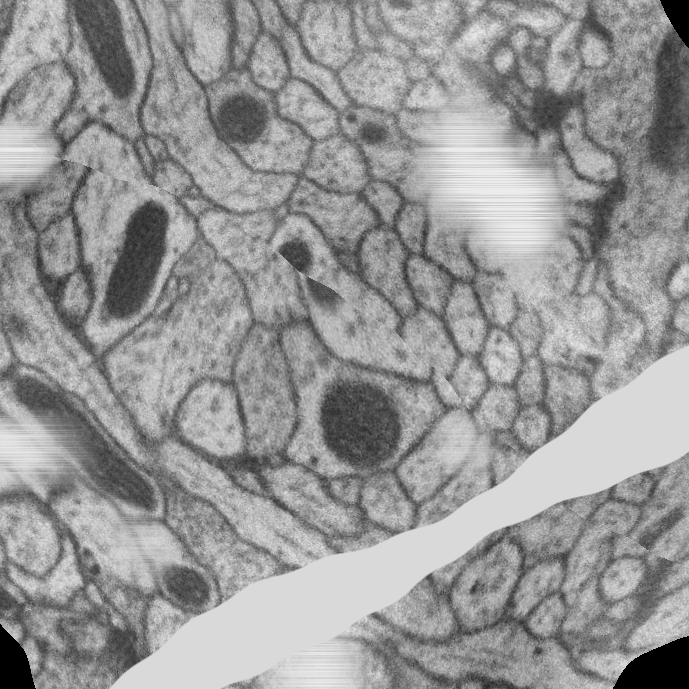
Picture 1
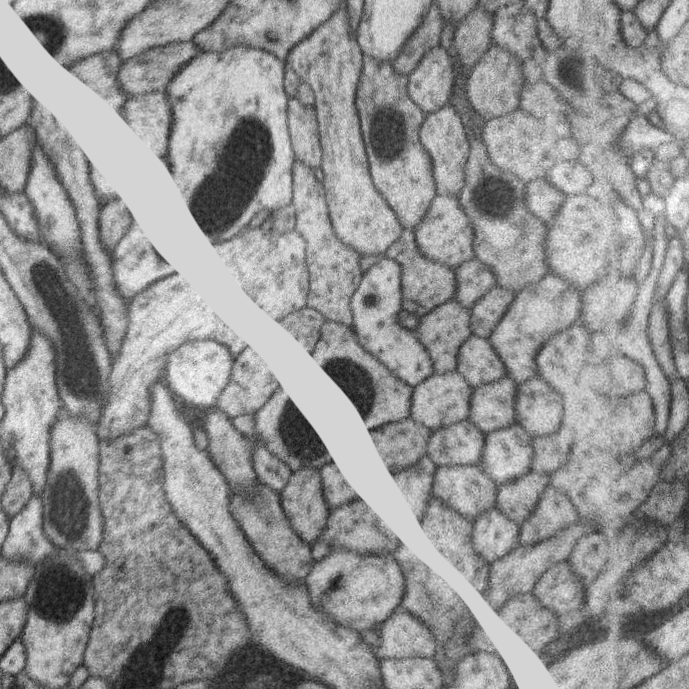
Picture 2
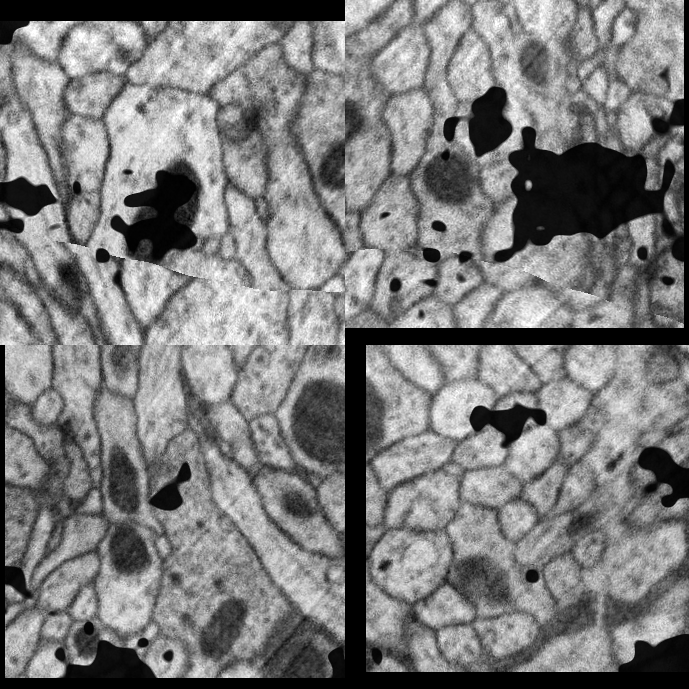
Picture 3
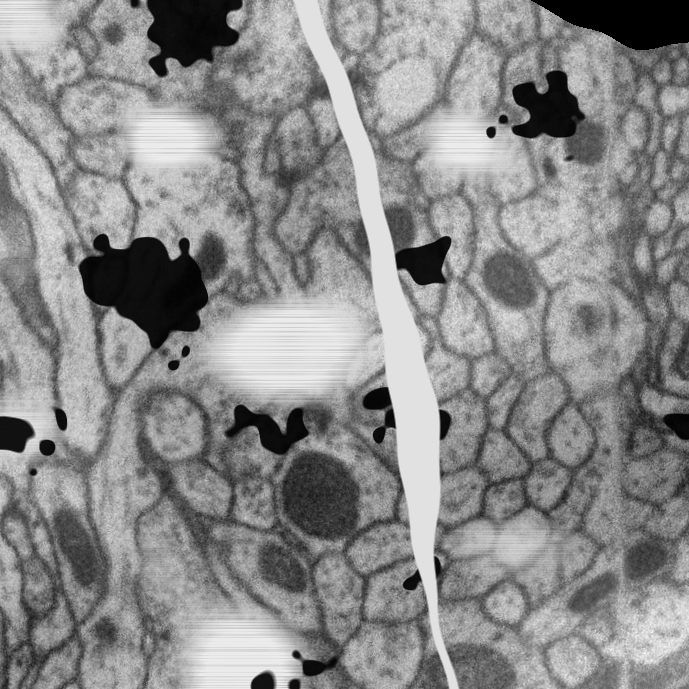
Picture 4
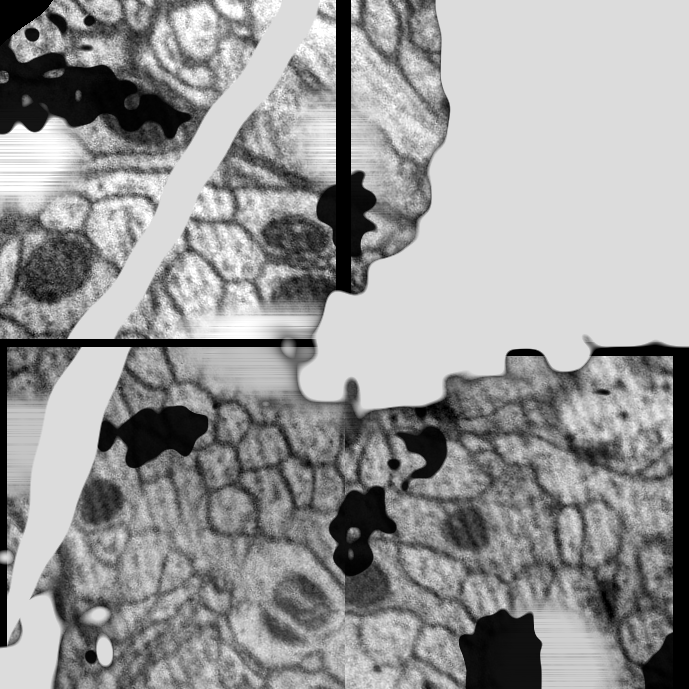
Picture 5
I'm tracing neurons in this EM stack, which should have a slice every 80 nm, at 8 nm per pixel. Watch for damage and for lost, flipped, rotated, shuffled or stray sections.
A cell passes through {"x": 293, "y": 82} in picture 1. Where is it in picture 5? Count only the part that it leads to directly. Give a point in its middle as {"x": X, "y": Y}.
{"x": 441, "y": 575}

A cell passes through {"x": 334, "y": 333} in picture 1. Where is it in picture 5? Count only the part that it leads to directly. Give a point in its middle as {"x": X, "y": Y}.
{"x": 374, "y": 469}

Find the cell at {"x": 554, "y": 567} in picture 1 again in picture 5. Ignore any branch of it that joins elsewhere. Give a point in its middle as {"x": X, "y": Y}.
{"x": 66, "y": 213}

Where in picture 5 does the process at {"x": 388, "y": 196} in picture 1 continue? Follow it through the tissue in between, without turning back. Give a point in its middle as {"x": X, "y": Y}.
{"x": 328, "y": 489}

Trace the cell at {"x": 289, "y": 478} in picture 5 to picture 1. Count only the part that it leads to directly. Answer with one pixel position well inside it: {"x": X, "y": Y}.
{"x": 411, "y": 229}

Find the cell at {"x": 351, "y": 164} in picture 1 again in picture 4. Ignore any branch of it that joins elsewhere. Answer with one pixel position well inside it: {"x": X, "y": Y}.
{"x": 463, "y": 326}

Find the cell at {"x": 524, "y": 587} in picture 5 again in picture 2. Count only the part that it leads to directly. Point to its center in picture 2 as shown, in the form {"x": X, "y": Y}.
{"x": 430, "y": 33}

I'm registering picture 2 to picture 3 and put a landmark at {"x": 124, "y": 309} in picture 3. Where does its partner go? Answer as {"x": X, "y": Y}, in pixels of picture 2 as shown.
{"x": 101, "y": 302}

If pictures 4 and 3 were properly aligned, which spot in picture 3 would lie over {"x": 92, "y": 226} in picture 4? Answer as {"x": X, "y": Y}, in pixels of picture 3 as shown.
{"x": 63, "y": 165}

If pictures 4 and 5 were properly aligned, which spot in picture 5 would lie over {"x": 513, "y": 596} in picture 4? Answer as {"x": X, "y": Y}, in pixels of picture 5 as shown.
{"x": 150, "y": 377}

